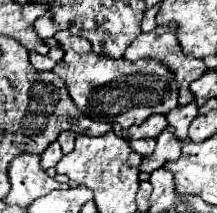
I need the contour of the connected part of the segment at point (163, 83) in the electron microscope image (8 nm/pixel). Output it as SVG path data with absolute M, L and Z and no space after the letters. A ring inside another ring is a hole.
M57 32L55 40L65 50L65 56L53 68L53 72L67 82L67 90L69 90L73 102L89 118L103 120L103 122L117 122L121 128L129 128L133 124L137 124L137 126L143 124L153 114L169 114L177 106L179 86L177 86L175 74L163 62L159 62L157 58L141 58L141 60L135 60L135 62L125 60L125 58L111 58L105 52L93 52L89 40L73 36L73 34L67 34L67 32Z

